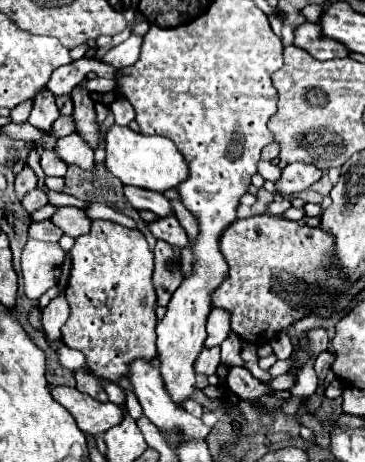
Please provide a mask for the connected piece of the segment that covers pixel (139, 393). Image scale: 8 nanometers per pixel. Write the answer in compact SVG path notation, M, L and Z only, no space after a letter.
M137 358L137 360L129 362L129 374L127 374L127 378L129 378L129 382L131 382L131 388L133 388L139 404L141 404L141 408L143 408L143 414L145 414L155 426L159 426L159 428L163 428L163 430L175 430L175 432L179 432L183 438L205 438L205 436L209 434L209 428L203 426L203 422L201 422L199 418L191 416L191 414L185 412L185 410L179 410L179 408L171 402L169 394L167 394L165 388L163 388L163 380L161 380L159 368L157 368L151 360L147 360L147 358Z

